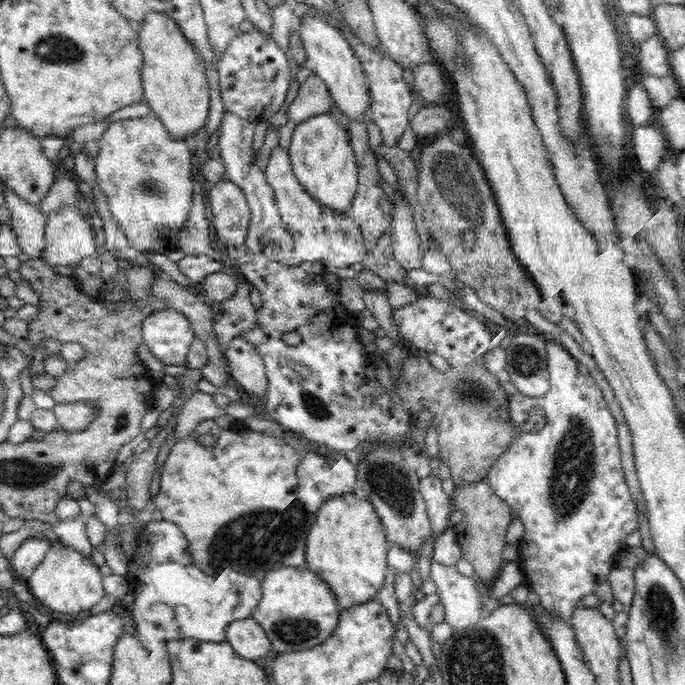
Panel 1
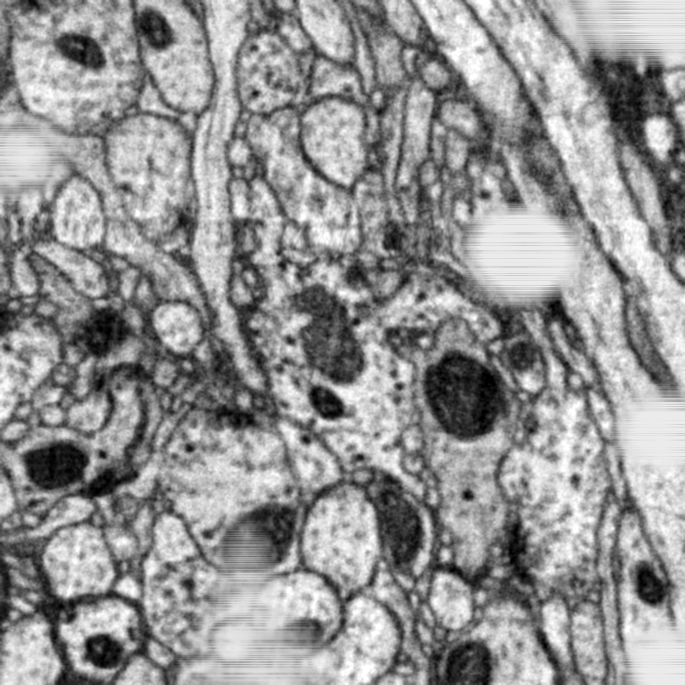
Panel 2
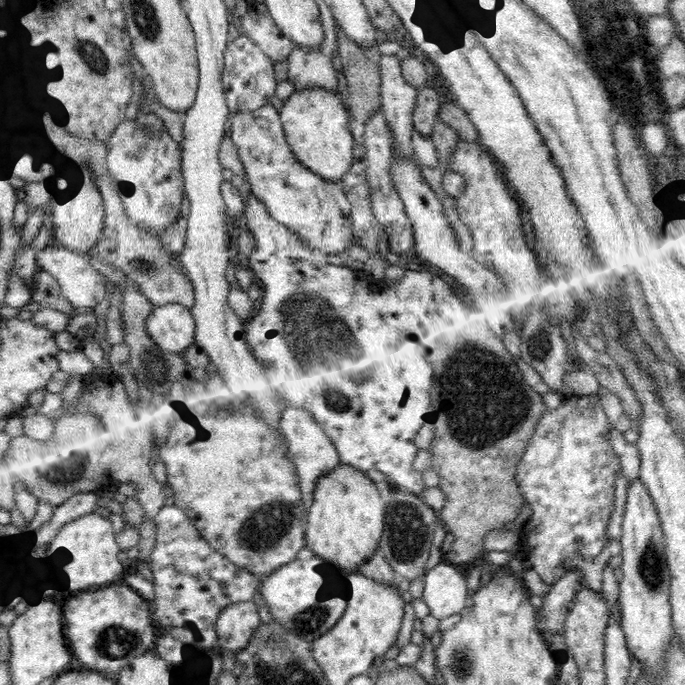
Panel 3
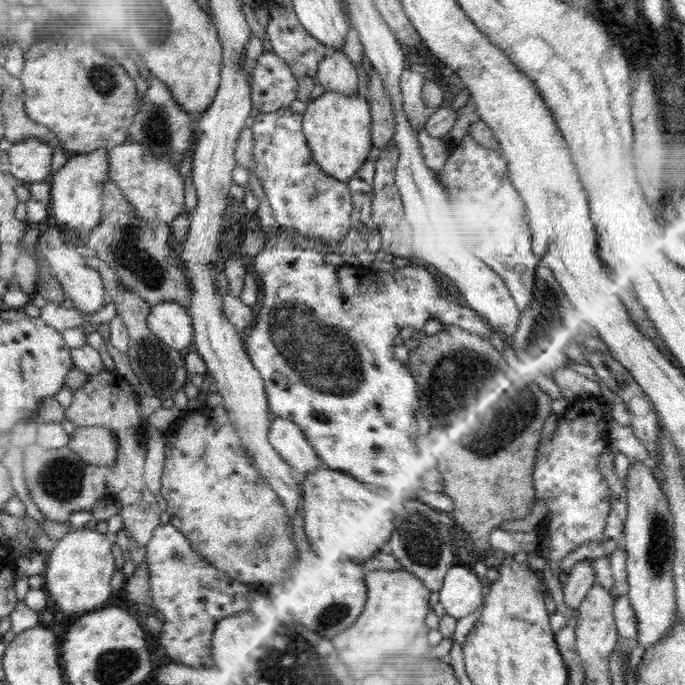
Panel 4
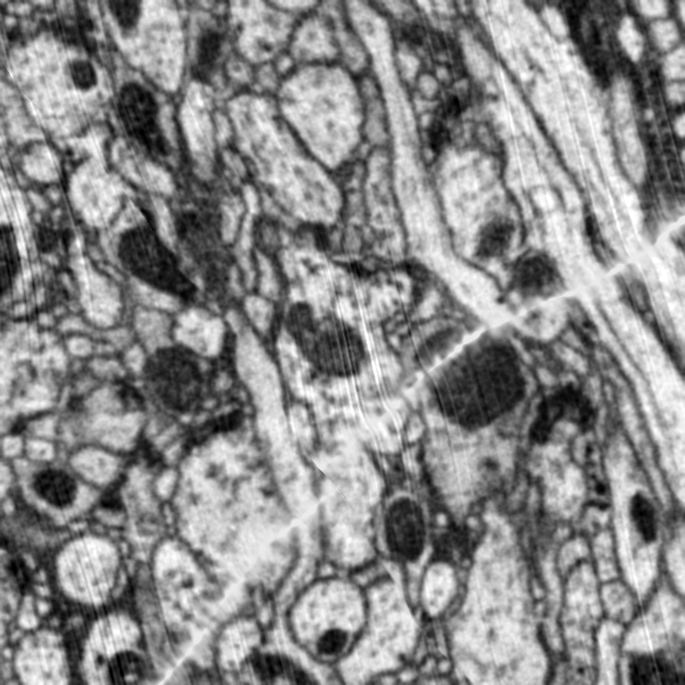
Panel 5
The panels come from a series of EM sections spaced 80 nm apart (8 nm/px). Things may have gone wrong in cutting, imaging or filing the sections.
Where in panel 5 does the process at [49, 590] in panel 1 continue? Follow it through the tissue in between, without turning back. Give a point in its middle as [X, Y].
[86, 568]

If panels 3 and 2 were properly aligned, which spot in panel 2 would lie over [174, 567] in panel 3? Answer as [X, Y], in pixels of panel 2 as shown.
[168, 577]

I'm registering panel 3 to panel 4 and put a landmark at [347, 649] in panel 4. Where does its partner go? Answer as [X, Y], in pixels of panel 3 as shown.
[331, 650]

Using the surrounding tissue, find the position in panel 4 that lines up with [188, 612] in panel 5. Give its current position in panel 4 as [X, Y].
[186, 596]

